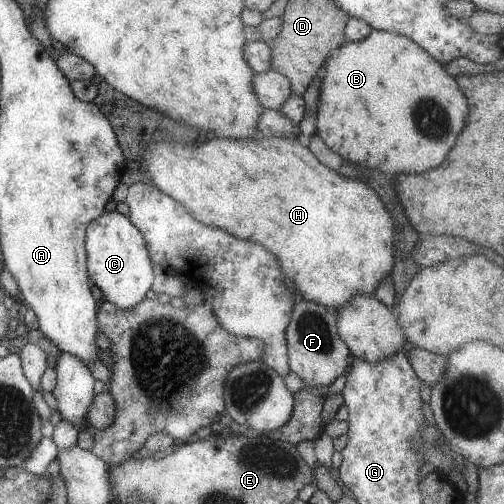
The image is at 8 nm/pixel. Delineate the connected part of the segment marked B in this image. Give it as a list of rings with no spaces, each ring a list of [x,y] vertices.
[[[372,29],[365,38],[344,41],[328,54],[317,70],[316,135],[334,154],[347,162],[383,174],[425,172],[443,162],[447,150],[455,144],[467,120],[467,102],[455,79],[423,48],[393,32]]]

